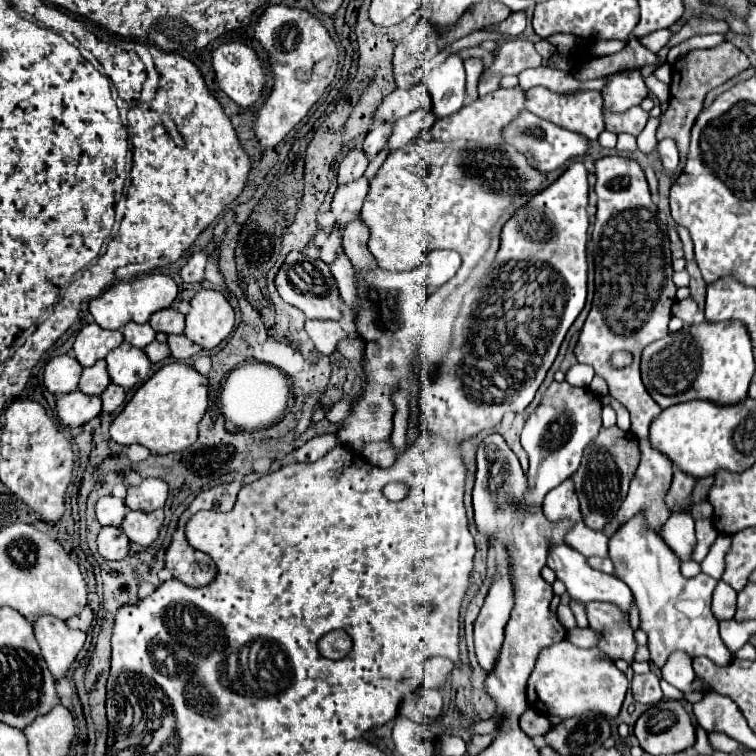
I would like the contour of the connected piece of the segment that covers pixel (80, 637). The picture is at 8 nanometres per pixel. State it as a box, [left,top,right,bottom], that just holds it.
[33,615,85,677]

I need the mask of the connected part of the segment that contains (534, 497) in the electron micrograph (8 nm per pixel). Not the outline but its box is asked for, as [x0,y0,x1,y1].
[521,381,601,505]

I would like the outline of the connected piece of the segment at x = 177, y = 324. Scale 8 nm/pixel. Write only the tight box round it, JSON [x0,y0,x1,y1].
[149,309,185,335]

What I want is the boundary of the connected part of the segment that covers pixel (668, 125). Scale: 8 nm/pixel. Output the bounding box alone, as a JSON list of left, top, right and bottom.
[657,41,751,185]

